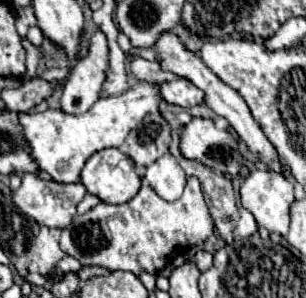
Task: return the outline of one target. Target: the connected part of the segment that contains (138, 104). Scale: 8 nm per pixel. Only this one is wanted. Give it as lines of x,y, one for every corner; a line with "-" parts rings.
136,82
128,92
118,96
100,98
84,114
68,114
64,110
44,110
44,112
20,112
18,120
24,138
30,146
30,158
38,168
50,174
52,180
62,184
76,184
80,180
80,170
86,160
104,148
118,148
124,144
128,132
140,124
140,120
158,110
160,94
158,88
146,82

